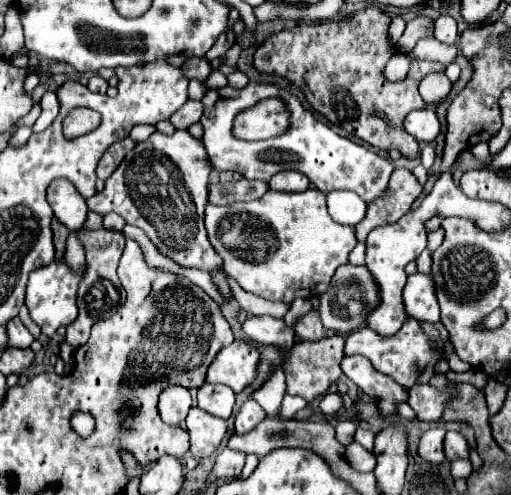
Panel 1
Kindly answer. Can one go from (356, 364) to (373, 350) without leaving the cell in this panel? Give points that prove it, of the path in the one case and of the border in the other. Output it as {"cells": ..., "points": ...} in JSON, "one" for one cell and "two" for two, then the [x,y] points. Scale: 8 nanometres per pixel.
{"cells":"two","points":[[344,356],[364,355],[373,363],[375,369],[378,369],[383,375],[388,375],[393,381],[406,387],[408,390]]}

